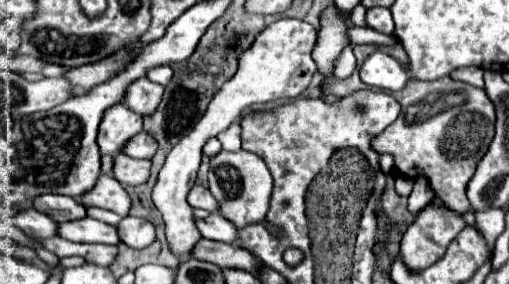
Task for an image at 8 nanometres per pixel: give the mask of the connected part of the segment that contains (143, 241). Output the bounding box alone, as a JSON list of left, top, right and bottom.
[118,217,154,249]

